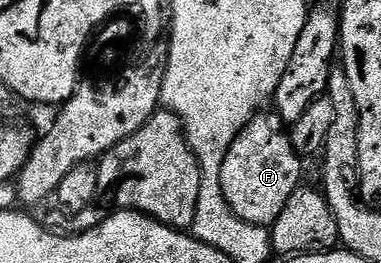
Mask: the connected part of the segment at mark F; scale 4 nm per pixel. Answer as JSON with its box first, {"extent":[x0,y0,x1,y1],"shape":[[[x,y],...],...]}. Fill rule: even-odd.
{"extent":[220,113,304,229],"shape":[[[277,113],[266,114],[255,115],[253,121],[238,134],[236,141],[232,141],[232,149],[228,149],[228,157],[224,157],[220,179],[224,197],[228,201],[232,213],[236,213],[236,217],[240,217],[240,221],[269,229],[284,213],[284,207],[288,205],[288,197],[292,197],[292,193],[303,182],[302,163],[304,163],[304,159],[303,156],[296,153],[282,118]]]}

